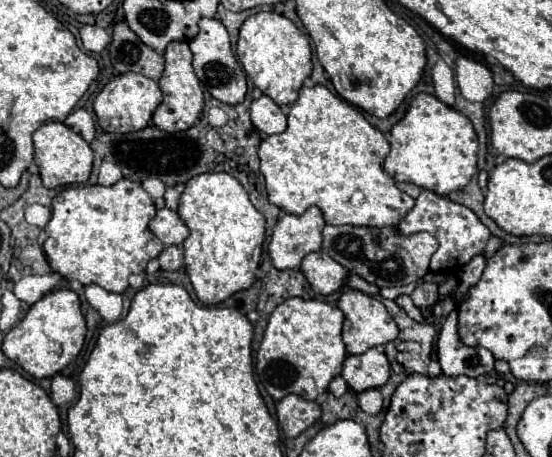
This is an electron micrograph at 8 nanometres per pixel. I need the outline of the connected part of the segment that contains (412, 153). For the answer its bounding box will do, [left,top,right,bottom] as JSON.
[385,94,477,196]

